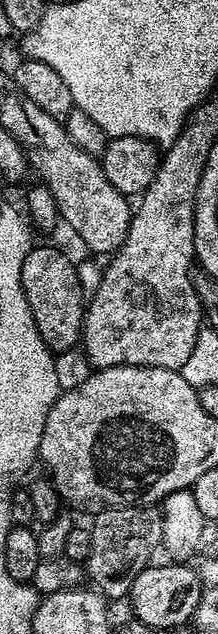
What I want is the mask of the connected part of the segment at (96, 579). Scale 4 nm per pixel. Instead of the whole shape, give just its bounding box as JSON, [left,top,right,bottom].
[82,506,164,601]

